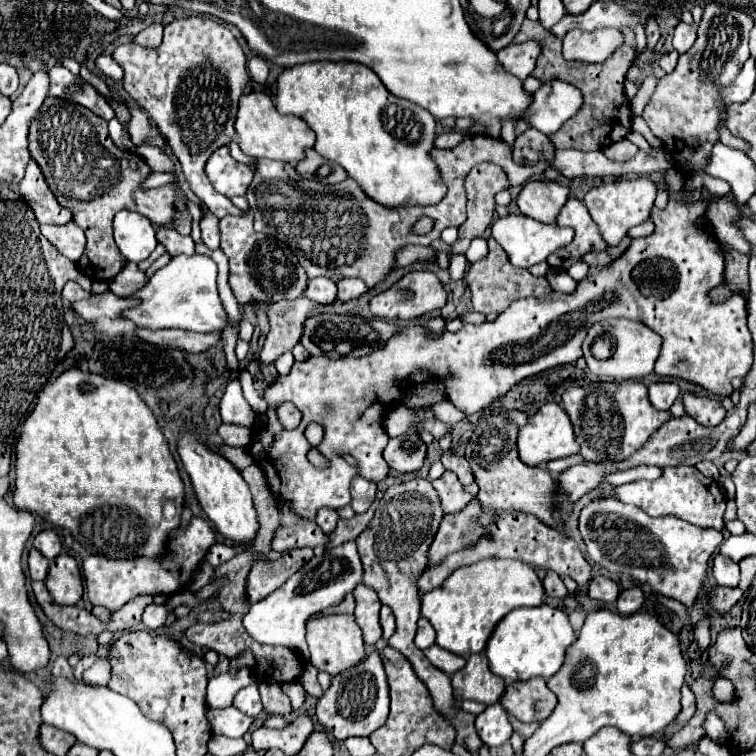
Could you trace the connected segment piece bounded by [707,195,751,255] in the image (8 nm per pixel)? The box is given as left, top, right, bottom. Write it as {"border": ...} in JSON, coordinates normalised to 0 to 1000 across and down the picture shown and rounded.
{"border":[[[964,258],[951,261],[948,274],[946,274],[946,266],[943,266],[940,274],[935,276],[935,290],[943,295],[946,311],[954,321],[964,324],[967,329],[972,329],[983,337],[991,337],[993,321],[985,316],[983,306],[975,298],[975,292],[980,290],[980,276],[970,266],[970,261],[964,261]]]}

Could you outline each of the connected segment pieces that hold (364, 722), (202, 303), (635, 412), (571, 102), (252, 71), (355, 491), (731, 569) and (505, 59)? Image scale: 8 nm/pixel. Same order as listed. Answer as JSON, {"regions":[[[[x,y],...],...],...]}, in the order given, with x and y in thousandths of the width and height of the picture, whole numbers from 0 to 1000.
{"regions":[[[[488,864],[478,877],[451,888],[438,898],[438,909],[419,927],[419,951],[422,956],[440,970],[443,978],[456,980],[459,975],[488,975],[493,967],[509,959],[515,946],[515,909],[509,898],[509,885],[501,872],[501,864]]],[[[234,337],[210,356],[184,385],[171,390],[173,396],[187,398],[184,403],[165,409],[163,422],[179,427],[181,435],[245,435],[245,438],[287,438],[300,430],[300,417],[292,406],[287,390],[287,351],[274,337]]],[[[798,504],[782,507],[774,512],[755,512],[745,522],[747,544],[761,565],[761,578],[769,591],[769,602],[776,610],[816,610],[835,602],[858,581],[880,554],[888,554],[888,546],[869,544],[856,528],[856,512],[848,504]]],[[[731,107],[716,112],[705,126],[702,139],[694,144],[694,163],[726,179],[737,173],[769,142],[769,120],[753,110]]],[[[335,74],[328,81],[328,93],[333,107],[349,112],[352,110],[356,90],[352,79],[344,74]]],[[[470,631],[464,636],[464,671],[470,679],[480,679],[488,673],[488,668],[496,663],[496,652],[499,652],[499,642],[480,634],[480,631]]],[[[948,731],[943,739],[943,763],[948,766],[948,774],[975,776],[978,771],[978,747],[967,742],[964,737]]],[[[676,57],[657,70],[657,78],[671,97],[681,99],[687,107],[694,107],[708,89],[713,67],[716,65],[710,57]]]]}

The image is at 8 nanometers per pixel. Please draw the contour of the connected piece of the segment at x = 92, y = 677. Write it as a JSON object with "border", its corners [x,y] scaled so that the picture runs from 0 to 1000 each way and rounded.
{"border":[[[131,872],[110,890],[110,901],[123,906],[142,906],[147,898],[147,880],[142,872]]]}

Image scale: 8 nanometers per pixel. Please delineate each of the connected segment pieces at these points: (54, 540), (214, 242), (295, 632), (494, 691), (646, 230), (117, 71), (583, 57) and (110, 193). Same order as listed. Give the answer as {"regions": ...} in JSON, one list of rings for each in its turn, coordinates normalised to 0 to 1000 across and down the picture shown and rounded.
{"regions":[[[[62,700],[62,702],[54,702],[46,713],[44,713],[44,721],[49,729],[54,729],[65,742],[73,739],[78,731],[81,731],[81,713],[73,702]]],[[[275,280],[265,294],[266,315],[279,331],[291,325],[290,290],[279,280]]],[[[456,716],[448,724],[430,729],[425,737],[414,737],[401,753],[396,753],[390,761],[385,761],[369,779],[364,779],[356,790],[340,795],[327,813],[321,816],[321,827],[327,837],[340,845],[343,851],[356,853],[377,853],[385,858],[393,858],[396,864],[406,861],[403,848],[403,821],[419,811],[430,808],[438,800],[448,798],[456,784],[467,782],[472,771],[478,771],[480,750],[472,734],[470,716]]],[[[639,864],[623,866],[618,872],[618,880],[599,893],[597,903],[599,903],[599,922],[604,927],[623,925],[649,933],[657,930],[663,917],[668,914],[668,901],[647,888]]],[[[856,290],[853,295],[848,295],[848,298],[843,298],[843,300],[835,300],[835,303],[829,306],[829,313],[843,316],[843,313],[856,313],[856,311],[861,311],[861,308],[864,308],[864,292]]],[[[134,73],[126,83],[128,83],[128,91],[131,91],[142,104],[147,104],[147,107],[152,107],[152,110],[160,110],[160,104],[163,104],[163,89],[160,89],[147,73]]],[[[811,36],[787,41],[758,38],[745,49],[745,75],[750,81],[798,83],[824,60],[824,52],[824,44]]],[[[70,126],[60,128],[60,136],[54,139],[49,155],[38,163],[38,202],[46,210],[46,216],[54,221],[60,239],[75,266],[89,274],[97,282],[97,292],[112,306],[115,311],[115,327],[112,335],[104,345],[107,358],[118,369],[131,369],[131,372],[144,372],[149,369],[160,353],[165,353],[165,343],[160,343],[160,335],[155,332],[155,324],[149,321],[149,284],[160,276],[176,276],[194,287],[204,298],[220,299],[229,290],[229,263],[234,255],[234,245],[218,245],[210,250],[189,253],[184,245],[187,239],[200,229],[197,221],[189,216],[189,210],[176,208],[171,200],[157,200],[142,173],[142,160],[120,149],[118,144],[94,136],[89,131],[78,131]]]]}

